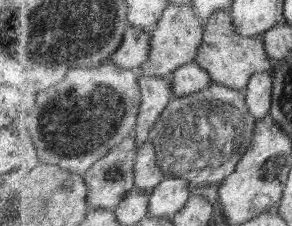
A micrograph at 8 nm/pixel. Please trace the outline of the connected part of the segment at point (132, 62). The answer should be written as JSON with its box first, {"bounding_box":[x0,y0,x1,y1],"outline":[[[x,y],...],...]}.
{"bounding_box":[111,25,152,70],"outline":[[[129,25],[121,46],[111,55],[111,61],[120,67],[138,70],[145,61],[148,61],[152,49],[152,36],[151,30]]]}

